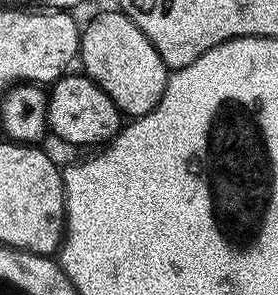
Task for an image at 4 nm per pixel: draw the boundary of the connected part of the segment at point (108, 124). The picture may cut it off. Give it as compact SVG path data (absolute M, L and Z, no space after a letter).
M64 75L50 86L47 93L47 129L71 145L95 145L102 147L119 134L121 114L100 85L90 77Z

